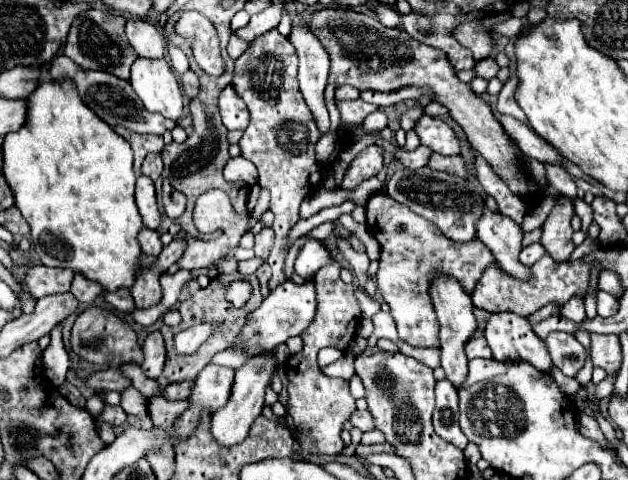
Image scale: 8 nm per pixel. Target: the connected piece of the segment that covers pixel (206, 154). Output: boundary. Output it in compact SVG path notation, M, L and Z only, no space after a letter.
M191 49L185 51L187 57L189 57L189 67L197 73L199 77L199 95L195 99L191 99L189 103L189 111L193 115L193 133L187 137L185 143L169 143L163 147L161 151L161 157L163 157L163 163L165 163L165 169L163 169L163 175L155 181L155 187L159 191L159 185L163 179L169 179L173 189L183 193L187 197L187 209L185 213L175 219L175 223L179 223L183 227L183 231L187 231L191 237L199 237L193 221L191 221L191 213L193 213L193 205L195 205L195 199L209 191L209 189L221 189L229 195L231 199L231 205L235 209L235 213L247 213L247 195L249 195L249 187L245 183L229 183L223 179L223 167L225 163L229 161L229 153L227 153L227 147L229 147L229 141L227 141L227 129L223 127L221 123L221 115L219 115L219 109L217 109L217 97L219 93L227 87L227 75L221 75L221 77L211 77L207 75L205 71L201 71L201 67L195 63L193 59L193 53Z

